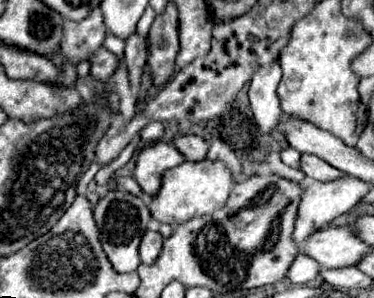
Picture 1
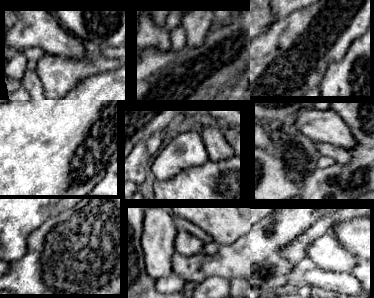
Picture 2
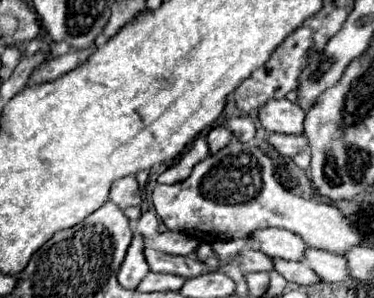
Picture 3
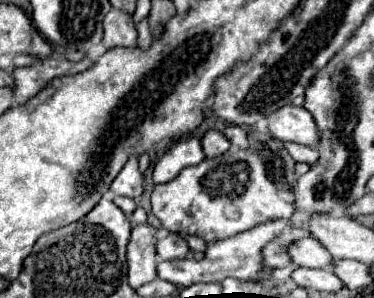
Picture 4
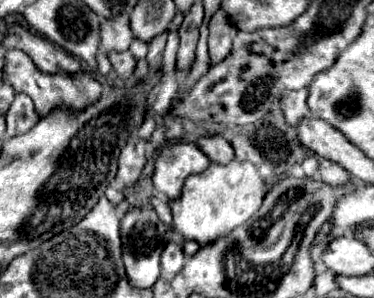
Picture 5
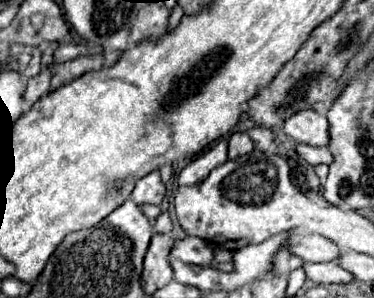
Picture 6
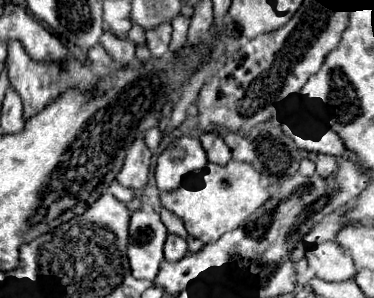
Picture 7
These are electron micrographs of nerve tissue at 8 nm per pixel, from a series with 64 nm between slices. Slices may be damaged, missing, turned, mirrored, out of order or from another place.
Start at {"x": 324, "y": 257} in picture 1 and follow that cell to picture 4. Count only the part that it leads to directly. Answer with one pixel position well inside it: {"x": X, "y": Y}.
{"x": 307, "y": 252}

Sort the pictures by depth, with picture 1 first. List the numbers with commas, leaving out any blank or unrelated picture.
1, 5, 7, 2, 4, 6, 3

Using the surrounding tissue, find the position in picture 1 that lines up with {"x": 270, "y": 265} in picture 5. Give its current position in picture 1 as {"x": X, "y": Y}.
{"x": 244, "y": 250}

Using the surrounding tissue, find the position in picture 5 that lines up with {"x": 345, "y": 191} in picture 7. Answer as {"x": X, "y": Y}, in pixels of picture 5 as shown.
{"x": 346, "y": 190}

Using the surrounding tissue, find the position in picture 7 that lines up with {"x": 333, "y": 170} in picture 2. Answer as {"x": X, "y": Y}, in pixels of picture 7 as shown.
{"x": 312, "y": 176}

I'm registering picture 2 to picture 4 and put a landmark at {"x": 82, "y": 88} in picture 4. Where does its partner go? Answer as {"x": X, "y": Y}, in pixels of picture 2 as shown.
{"x": 107, "y": 84}

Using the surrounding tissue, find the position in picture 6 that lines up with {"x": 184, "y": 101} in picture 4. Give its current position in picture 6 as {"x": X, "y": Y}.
{"x": 209, "y": 106}

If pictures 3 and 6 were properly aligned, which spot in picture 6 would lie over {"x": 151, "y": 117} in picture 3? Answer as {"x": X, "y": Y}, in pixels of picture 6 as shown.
{"x": 174, "y": 119}

